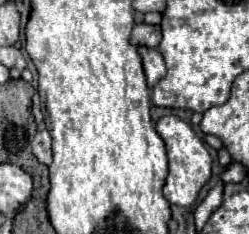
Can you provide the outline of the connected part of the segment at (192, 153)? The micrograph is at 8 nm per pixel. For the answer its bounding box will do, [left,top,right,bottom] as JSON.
[156,116,212,206]

